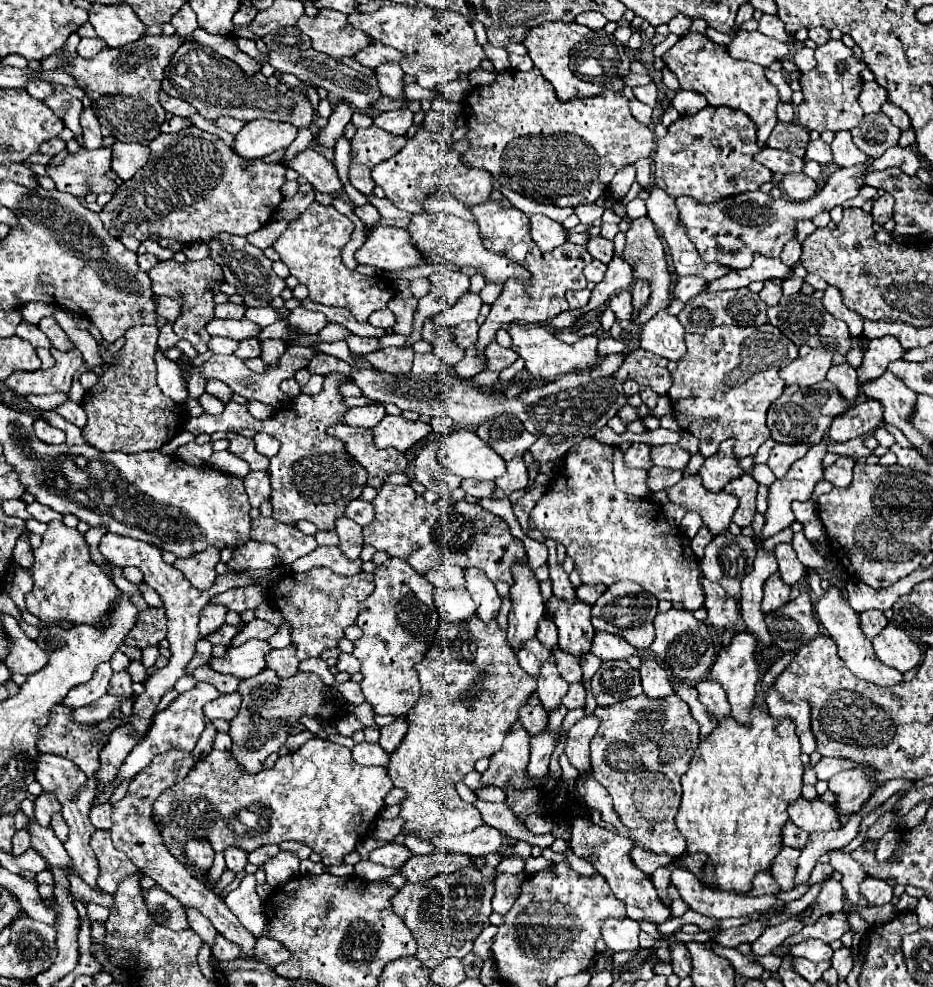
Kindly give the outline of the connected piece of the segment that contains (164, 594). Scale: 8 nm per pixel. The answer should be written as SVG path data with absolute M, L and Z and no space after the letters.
M108 532L102 542L100 542L100 552L108 558L110 564L114 566L136 566L142 570L144 574L144 582L148 586L152 586L160 598L164 600L164 608L166 608L166 618L168 618L168 636L166 640L170 642L170 664L162 670L154 670L152 676L146 680L146 692L140 694L134 702L134 708L132 708L132 714L128 718L130 726L120 726L116 728L112 734L110 734L110 742L106 744L106 748L102 750L100 754L100 762L102 762L102 768L100 768L100 778L96 778L96 792L100 792L108 782L112 782L112 778L116 778L116 770L120 768L120 762L124 762L124 758L128 756L128 752L140 742L140 738L144 738L148 726L150 726L150 718L152 714L156 712L156 706L162 698L164 692L172 690L172 686L176 684L178 678L184 676L186 672L186 664L190 662L192 658L192 652L196 648L196 640L200 638L198 636L198 618L200 618L200 612L202 608L210 602L212 596L220 594L220 592L226 592L230 588L240 588L240 586L264 586L264 588L270 588L272 584L280 582L282 578L282 568L274 568L268 576L262 576L262 578L250 578L246 572L226 572L222 576L216 578L214 586L210 590L196 590L182 574L180 570L176 570L172 564L166 564L162 560L162 552L154 546L154 544L148 544L148 542L140 542L140 540L134 540L134 538L128 538L128 536L120 536L120 534L112 534Z

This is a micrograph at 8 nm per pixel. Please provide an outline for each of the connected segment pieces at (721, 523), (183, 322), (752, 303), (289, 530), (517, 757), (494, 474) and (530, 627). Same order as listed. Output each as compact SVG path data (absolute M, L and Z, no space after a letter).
M700 476L682 478L678 484L670 486L668 498L670 498L670 502L684 506L686 510L698 512L704 520L704 526L714 536L728 532L728 526L730 526L732 516L738 506L738 498L728 492L718 492L718 494L708 492L702 486Z
M204 258L198 262L186 260L186 262L176 262L176 260L166 260L166 262L158 262L150 272L148 272L150 280L152 280L152 292L160 294L160 296L168 296L174 298L176 302L180 302L182 312L174 322L174 332L192 342L192 346L196 348L198 354L204 354L208 350L206 342L210 338L210 334L204 330L208 318L214 316L214 296L220 292L220 284L224 282L222 276L222 268L212 260L212 258Z
M738 288L738 290L722 290L722 292L702 292L690 298L684 310L678 314L678 320L686 328L686 332L704 332L710 330L712 326L722 326L722 324L760 326L768 322L768 314L766 314L766 304L760 300L758 294L750 292L748 288Z
M258 516L252 520L252 540L270 542L280 550L280 564L288 566L294 560L310 554L314 548L318 548L314 536L302 534L298 528L280 524L274 518Z
M516 722L516 726L512 726L512 730L506 734L502 750L490 758L488 770L482 774L482 784L502 788L508 780L512 780L516 790L532 788L534 784L526 776L528 758L530 738L528 734L524 734L520 722Z
M456 430L444 436L438 448L438 462L448 468L448 474L454 474L460 484L465 478L490 482L506 472L504 458L470 430Z
M514 566L512 610L508 616L508 644L518 652L528 640L536 636L538 622L544 616L544 602L538 590L538 580L528 566Z

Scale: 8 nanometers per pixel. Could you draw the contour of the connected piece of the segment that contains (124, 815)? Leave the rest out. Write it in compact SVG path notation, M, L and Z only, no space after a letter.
M176 748L168 750L166 754L154 756L152 762L144 770L140 770L136 774L136 778L130 782L126 798L120 800L112 808L112 828L110 828L112 842L144 872L144 876L150 876L152 880L156 880L156 884L160 888L164 888L168 894L172 894L176 900L180 900L182 906L200 910L212 922L212 926L218 932L222 932L228 940L236 942L242 948L242 956L246 956L248 950L252 950L252 944L256 942L256 938L238 922L238 918L228 910L228 906L224 904L224 900L220 896L216 896L212 890L206 890L206 886L200 880L196 880L176 856L172 856L168 852L168 848L164 846L164 842L160 838L158 826L152 818L152 804L156 802L160 792L164 792L172 784L180 782L194 768L194 764L196 764L196 760L194 760L192 752L184 752L184 750L176 750Z

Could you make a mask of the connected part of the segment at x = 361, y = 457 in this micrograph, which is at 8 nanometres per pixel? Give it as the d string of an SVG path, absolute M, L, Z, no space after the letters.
M336 424L328 428L328 436L334 436L344 442L346 450L366 468L368 486L380 490L384 480L394 472L406 472L408 460L406 454L394 448L378 450L372 442L372 432L366 428L352 428L344 424Z

